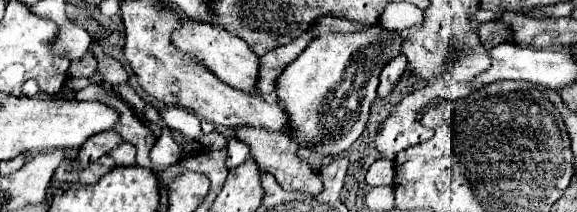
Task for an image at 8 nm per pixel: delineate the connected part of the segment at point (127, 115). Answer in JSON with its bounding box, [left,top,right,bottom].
[100,96,156,168]

